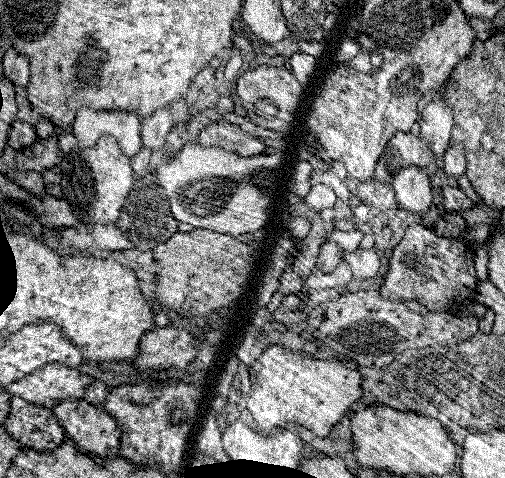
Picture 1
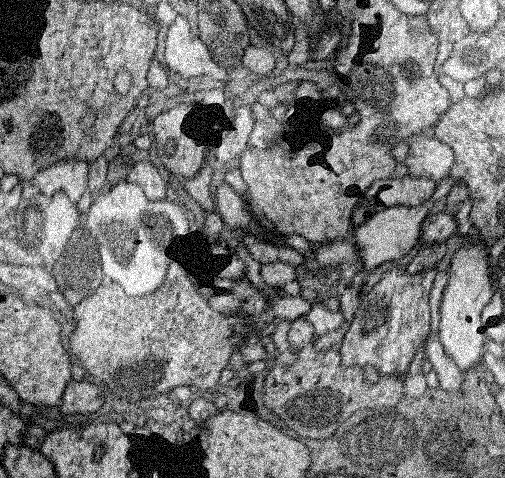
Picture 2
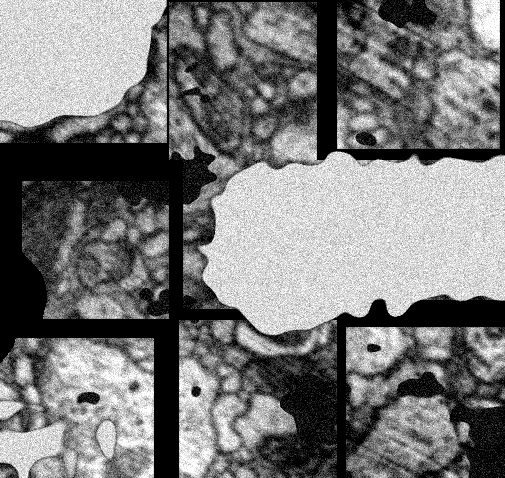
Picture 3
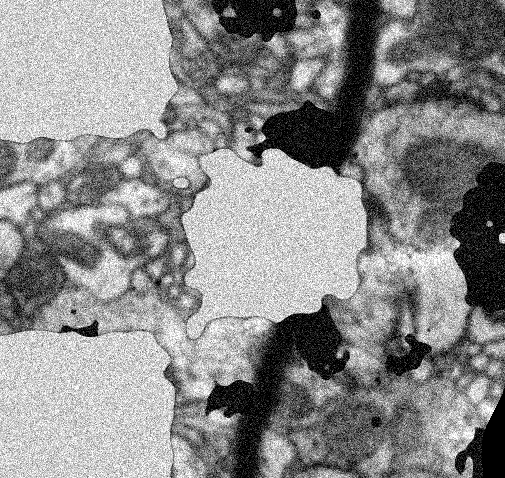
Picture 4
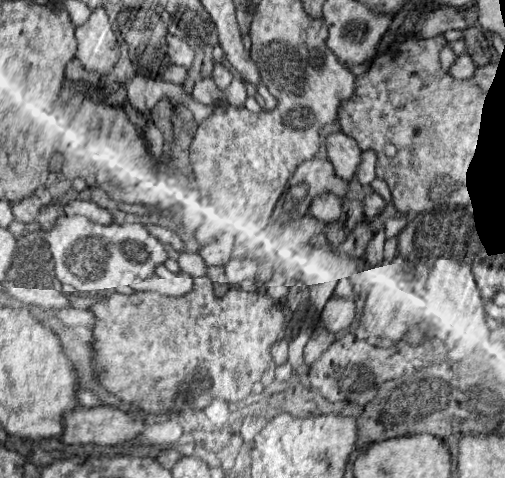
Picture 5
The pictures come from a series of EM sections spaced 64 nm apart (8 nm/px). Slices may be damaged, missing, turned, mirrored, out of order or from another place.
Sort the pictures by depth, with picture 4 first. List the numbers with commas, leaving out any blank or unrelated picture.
4, 2, 1, 5, 3

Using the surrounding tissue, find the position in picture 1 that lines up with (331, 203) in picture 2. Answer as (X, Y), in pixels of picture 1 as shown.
(371, 142)

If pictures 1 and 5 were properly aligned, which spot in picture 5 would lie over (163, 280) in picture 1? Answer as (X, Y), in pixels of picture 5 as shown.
(87, 347)

